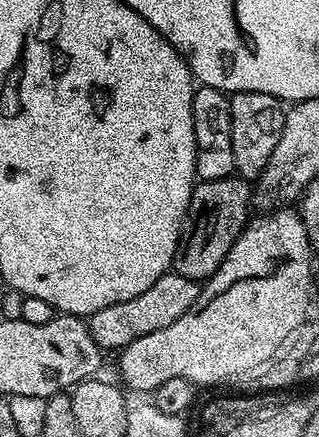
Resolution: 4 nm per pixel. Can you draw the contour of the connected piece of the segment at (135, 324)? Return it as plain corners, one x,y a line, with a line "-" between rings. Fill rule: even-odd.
175,272
166,273
154,280
154,284
150,284
142,296
134,296
134,300
122,300
122,304
110,304
110,308
102,308
91,314
87,319
88,331
94,336
101,351
119,352
138,340
138,336
150,336
150,332
170,328
170,324
174,324
174,320
178,320
178,316
182,316
182,312
186,312
194,300
198,300
200,288
201,283
186,276

